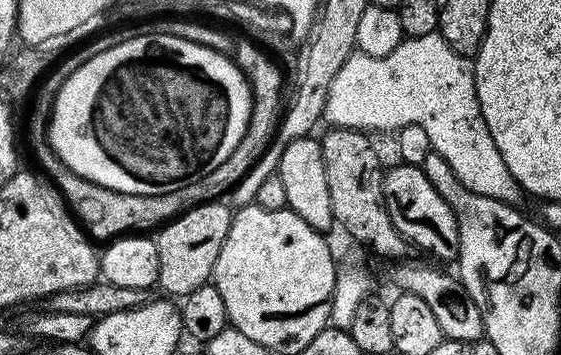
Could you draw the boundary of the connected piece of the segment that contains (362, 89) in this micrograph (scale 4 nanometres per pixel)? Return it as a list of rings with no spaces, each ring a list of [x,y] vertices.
[[[438,33],[417,39],[405,38],[398,49],[386,57],[353,53],[342,65],[342,69],[338,69],[330,85],[322,119],[332,127],[357,129],[408,127],[411,123],[417,123],[424,130],[429,145],[434,149],[432,151],[450,165],[466,189],[483,197],[496,198],[500,202],[513,205],[520,203],[520,186],[514,181],[510,169],[506,169],[506,161],[502,161],[502,153],[498,153],[498,145],[494,145],[494,137],[490,137],[490,129],[486,129],[486,121],[478,105],[473,60],[469,56],[454,53],[454,49],[450,49],[450,45],[446,45]]]

